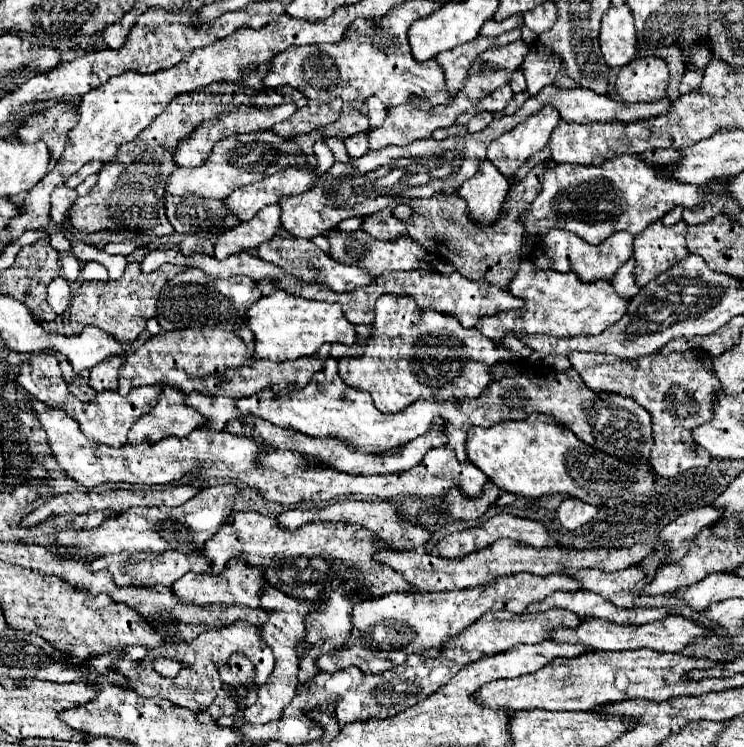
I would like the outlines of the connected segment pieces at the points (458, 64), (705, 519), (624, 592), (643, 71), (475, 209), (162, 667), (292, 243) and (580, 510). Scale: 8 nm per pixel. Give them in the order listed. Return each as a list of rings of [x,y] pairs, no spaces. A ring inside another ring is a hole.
[[[518,27],[500,37],[476,37],[472,43],[464,43],[460,47],[454,47],[452,51],[444,51],[444,55],[440,55],[440,59],[436,61],[444,67],[444,73],[448,75],[448,87],[452,87],[452,91],[458,93],[468,79],[468,69],[476,59],[476,55],[480,55],[482,51],[488,51],[490,47],[500,47],[500,45],[518,41],[520,37],[522,37],[522,31]]]
[[[708,505],[708,507],[692,509],[688,513],[680,515],[678,519],[674,519],[672,523],[668,523],[660,533],[660,541],[666,543],[666,547],[670,549],[668,563],[676,561],[678,557],[684,557],[688,547],[690,547],[690,541],[704,527],[712,527],[720,517],[722,517],[722,511]]]
[[[632,565],[624,571],[600,571],[600,569],[580,569],[576,571],[580,575],[580,583],[584,589],[592,589],[594,593],[600,593],[604,599],[616,603],[616,607],[634,607],[634,589],[638,581],[646,577],[644,569],[640,565]]]
[[[644,57],[634,59],[632,63],[624,65],[616,79],[616,93],[624,103],[656,103],[658,99],[666,97],[666,85],[668,85],[668,67],[658,57]]]
[[[484,159],[478,173],[464,181],[458,193],[468,203],[472,221],[480,227],[488,227],[498,219],[500,203],[506,199],[508,189],[508,179],[500,175],[500,171],[496,171],[488,159]]]
[[[166,657],[157,658],[154,661],[154,669],[168,679],[174,679],[178,675],[178,671],[182,669],[182,663],[174,661],[174,659],[166,659]]]
[[[274,237],[270,239],[268,243],[262,243],[258,247],[258,257],[268,261],[268,263],[274,263],[278,267],[284,267],[288,271],[292,271],[292,275],[304,279],[304,281],[318,281],[318,283],[326,283],[332,291],[338,291],[338,293],[344,293],[344,291],[354,291],[358,287],[366,287],[370,283],[374,283],[378,277],[360,269],[360,267],[354,267],[354,265],[340,265],[336,261],[332,261],[326,253],[322,253],[310,239],[290,239],[290,237]]]
[[[568,497],[558,507],[558,521],[560,521],[560,525],[564,529],[574,531],[574,529],[582,527],[584,523],[592,521],[596,517],[596,513],[598,513],[596,505],[590,505],[590,503],[584,503],[580,499]]]

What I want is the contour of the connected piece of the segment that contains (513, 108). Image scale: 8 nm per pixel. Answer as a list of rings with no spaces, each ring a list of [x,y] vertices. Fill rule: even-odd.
[[[528,91],[514,95],[514,97],[512,97],[512,101],[508,103],[508,107],[504,109],[504,113],[506,113],[506,115],[514,115],[514,113],[516,113],[516,111],[518,111],[518,109],[524,105],[524,101],[526,101],[528,97],[530,97],[530,93],[528,93]]]

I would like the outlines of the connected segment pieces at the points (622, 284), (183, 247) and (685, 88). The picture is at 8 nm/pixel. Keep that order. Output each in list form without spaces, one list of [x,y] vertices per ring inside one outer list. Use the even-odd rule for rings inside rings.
[[[630,257],[630,259],[616,271],[616,275],[612,277],[612,285],[614,285],[616,293],[618,293],[620,297],[624,297],[624,299],[632,299],[632,297],[640,291],[640,287],[638,287],[636,281],[634,281],[634,257]]]
[[[186,235],[184,241],[178,245],[182,255],[192,255],[192,253],[206,253],[212,255],[214,253],[214,245],[206,239],[200,239],[198,235]]]
[[[686,71],[682,81],[680,81],[680,93],[690,93],[700,85],[702,73],[700,71]]]

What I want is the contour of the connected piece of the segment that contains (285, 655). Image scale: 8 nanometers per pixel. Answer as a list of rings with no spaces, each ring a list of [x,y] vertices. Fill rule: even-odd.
[[[276,587],[264,589],[264,595],[260,597],[260,609],[268,611],[268,621],[262,626],[262,635],[268,647],[274,651],[276,667],[270,675],[268,683],[258,689],[258,701],[252,707],[244,709],[244,723],[270,723],[282,717],[284,707],[294,699],[296,687],[298,687],[298,655],[296,655],[296,643],[304,637],[304,615],[308,615],[308,607],[312,607],[314,601],[300,601],[284,595]]]

